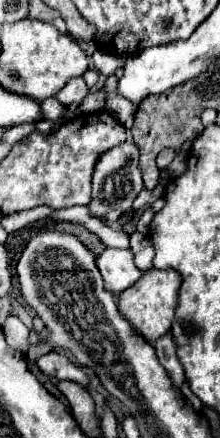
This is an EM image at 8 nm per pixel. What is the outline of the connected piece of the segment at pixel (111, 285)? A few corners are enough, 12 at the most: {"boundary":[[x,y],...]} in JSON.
{"boundary":[[104,249],[96,265],[114,295],[142,271],[130,249]]}

